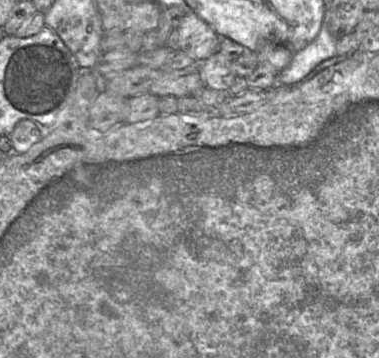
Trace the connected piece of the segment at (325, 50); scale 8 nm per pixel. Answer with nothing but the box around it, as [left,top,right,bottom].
[276,24,336,85]

